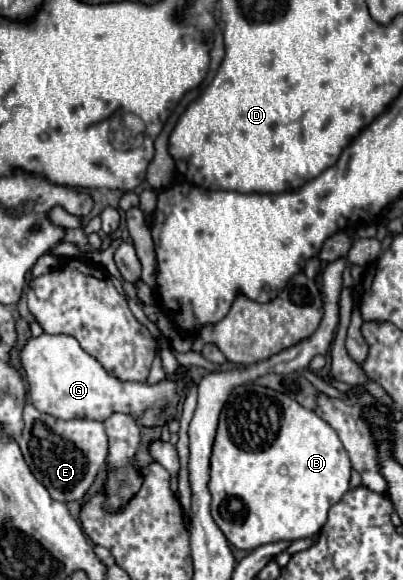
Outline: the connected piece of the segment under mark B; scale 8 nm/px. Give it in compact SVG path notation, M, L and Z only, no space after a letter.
M251 384L237 404L221 410L219 428L211 454L209 492L213 496L211 516L229 544L239 550L255 550L269 542L299 540L317 534L327 522L327 512L349 490L351 462L335 430L313 410L305 410L289 396Z

